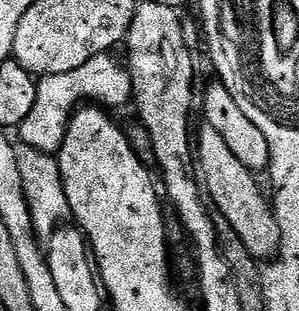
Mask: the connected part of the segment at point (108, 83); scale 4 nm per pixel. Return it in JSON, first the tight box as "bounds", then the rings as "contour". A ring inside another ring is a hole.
{"bounds":[18,53,133,155],"contour":[[[112,53],[94,56],[90,61],[64,74],[42,76],[38,79],[35,103],[31,113],[18,125],[21,144],[49,155],[56,155],[66,137],[66,128],[73,113],[82,102],[94,102],[109,110],[121,108],[133,97],[133,83],[128,69],[114,59]]]}

